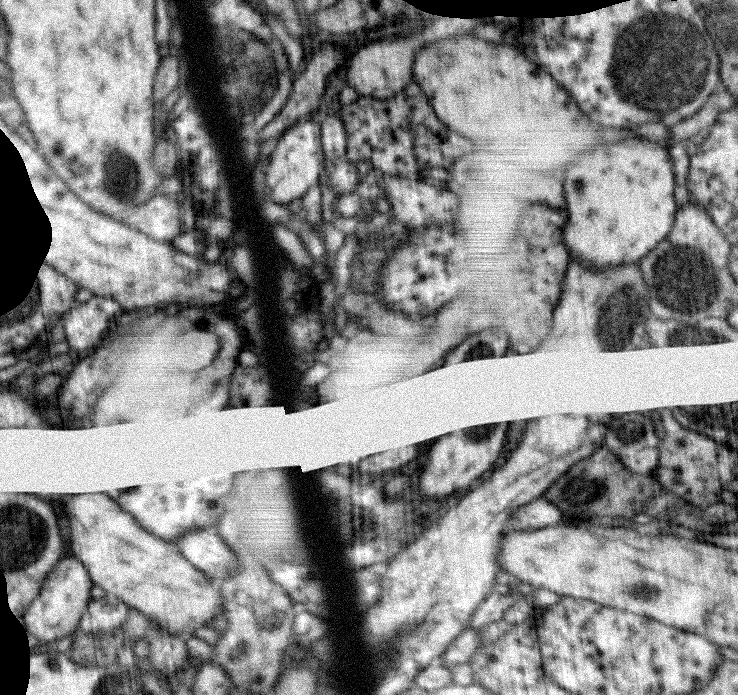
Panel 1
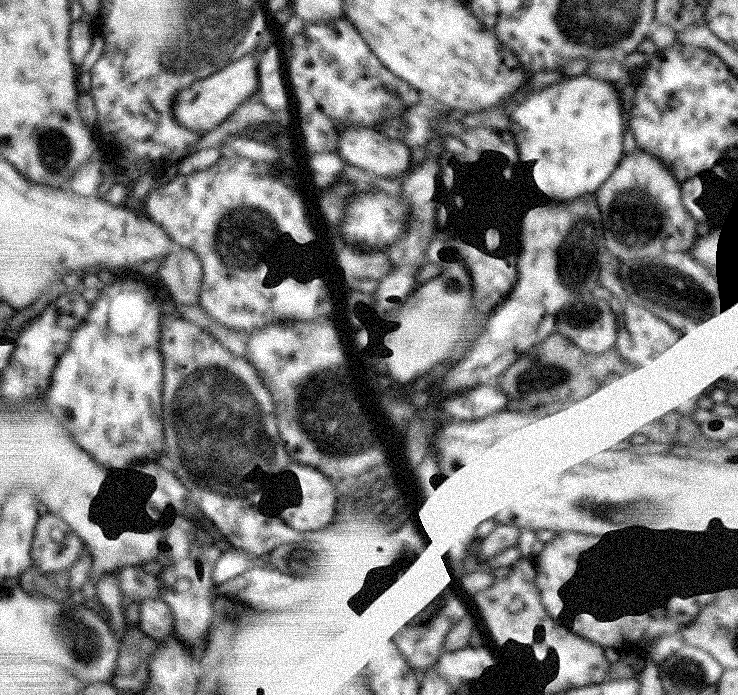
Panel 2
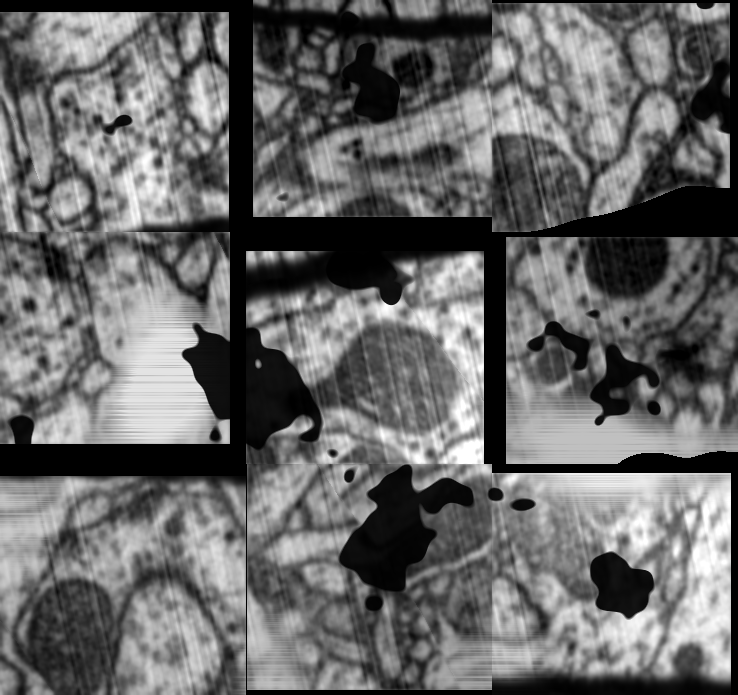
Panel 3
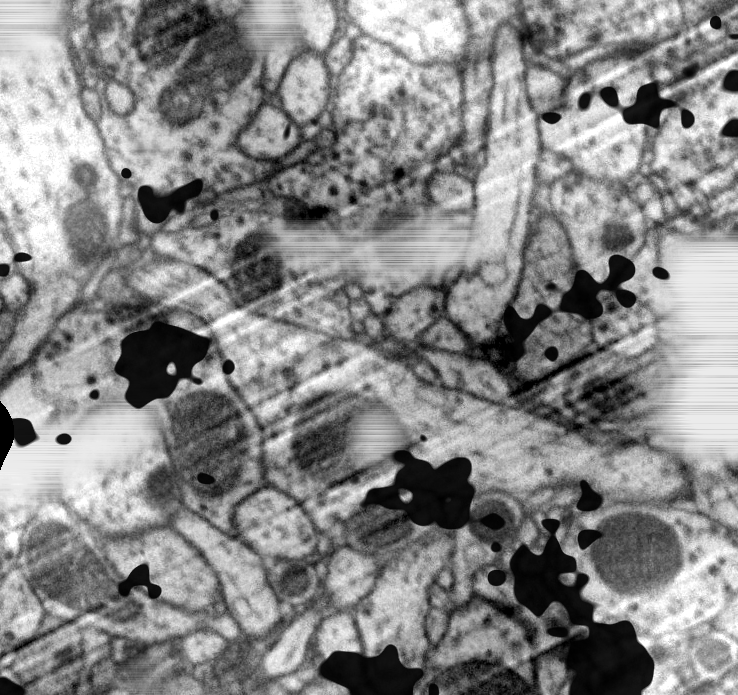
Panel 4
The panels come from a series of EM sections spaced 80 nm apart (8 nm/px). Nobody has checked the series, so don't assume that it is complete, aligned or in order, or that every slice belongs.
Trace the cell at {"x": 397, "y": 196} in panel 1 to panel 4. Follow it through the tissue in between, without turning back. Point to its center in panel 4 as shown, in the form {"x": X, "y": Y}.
{"x": 451, "y": 193}

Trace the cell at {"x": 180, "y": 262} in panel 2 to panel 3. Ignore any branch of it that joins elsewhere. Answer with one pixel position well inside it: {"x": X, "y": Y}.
{"x": 90, "y": 511}

